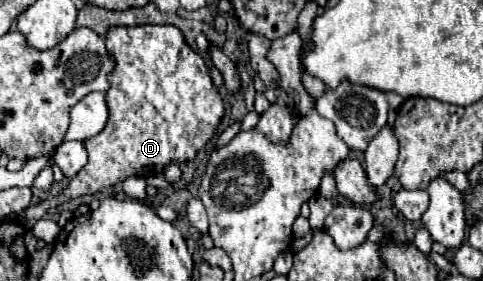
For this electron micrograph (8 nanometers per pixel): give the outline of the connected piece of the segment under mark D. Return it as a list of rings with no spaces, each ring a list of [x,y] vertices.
[[[144,24],[134,28],[110,28],[106,34],[106,50],[116,60],[116,68],[110,74],[110,90],[106,92],[106,104],[110,110],[108,124],[98,136],[84,142],[88,152],[88,164],[68,182],[68,186],[60,194],[48,196],[36,206],[30,206],[22,212],[20,220],[26,228],[32,228],[48,214],[50,208],[62,206],[68,200],[100,192],[130,176],[162,174],[170,162],[194,160],[198,150],[208,144],[208,140],[220,126],[220,120],[224,116],[224,102],[216,86],[212,84],[206,62],[194,50],[190,50],[190,46],[184,42],[182,32],[176,26]]]

